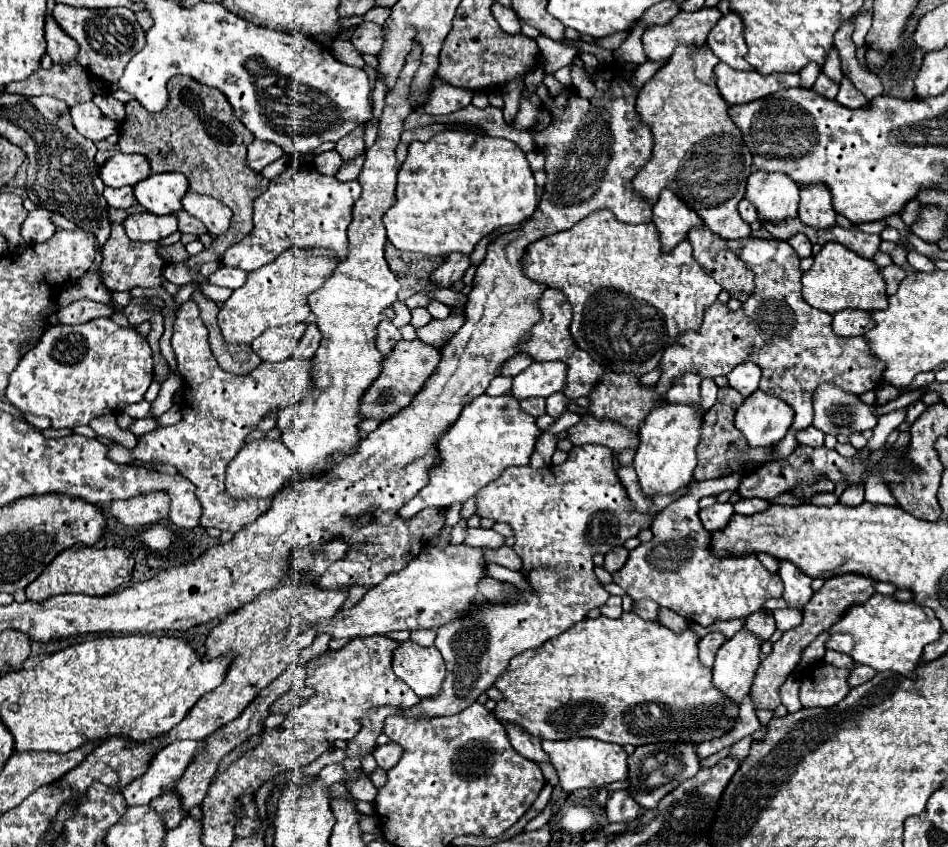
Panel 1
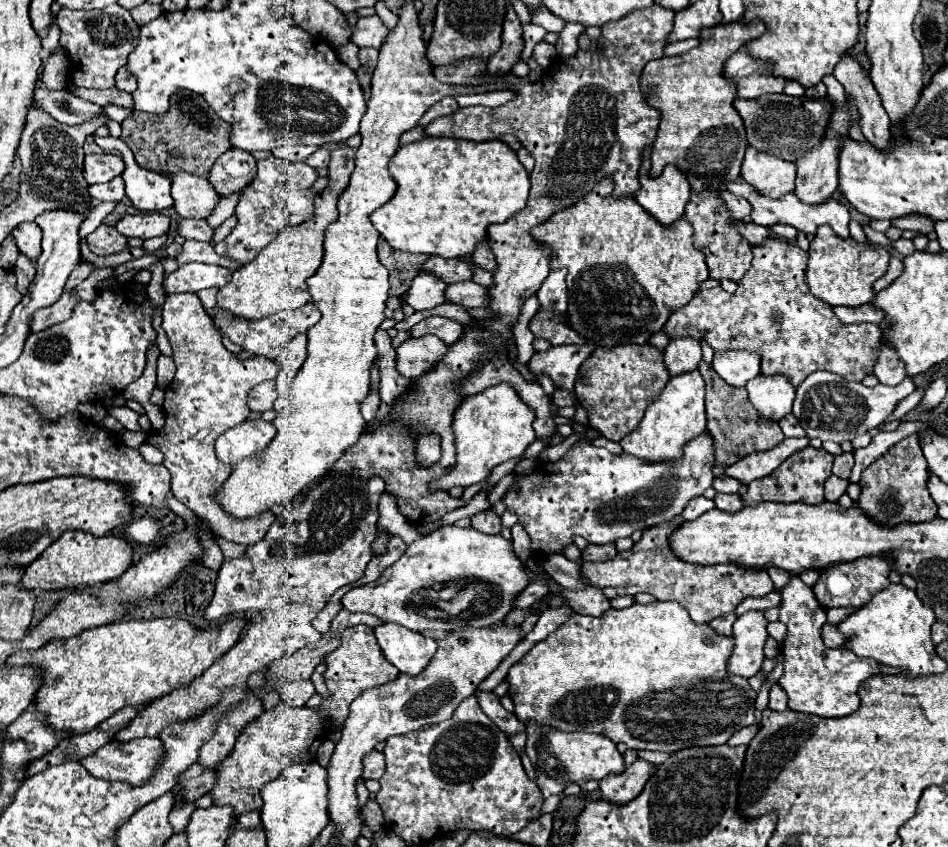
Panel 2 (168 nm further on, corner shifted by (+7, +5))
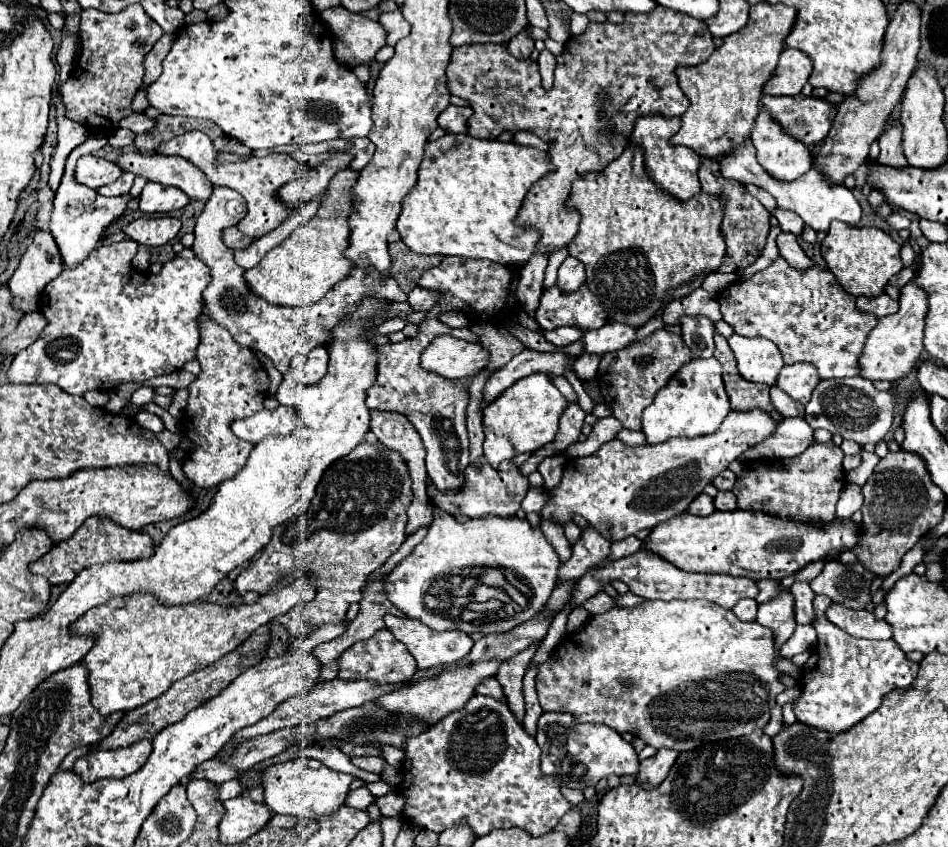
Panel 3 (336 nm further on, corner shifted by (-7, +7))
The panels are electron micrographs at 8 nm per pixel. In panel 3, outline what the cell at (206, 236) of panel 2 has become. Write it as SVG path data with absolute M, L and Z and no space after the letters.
M226 227L222 231L222 241L230 249L244 249L244 247L248 247L252 243L252 239L246 239L236 227Z

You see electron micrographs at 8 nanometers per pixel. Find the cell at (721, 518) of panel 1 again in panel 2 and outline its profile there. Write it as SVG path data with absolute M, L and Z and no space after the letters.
M694 497L692 501L688 501L688 505L684 507L684 513L680 513L684 519L698 519L702 513L714 509L714 503L706 497Z

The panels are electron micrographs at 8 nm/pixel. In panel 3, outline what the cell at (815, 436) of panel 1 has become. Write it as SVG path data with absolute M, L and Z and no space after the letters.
M772 387L772 389L770 389L770 397L774 399L774 395L778 395L778 399L780 399L782 405L784 405L784 409L780 411L784 417L792 417L792 415L796 415L796 411L798 411L798 417L804 417L804 407L802 407L800 403L794 403L784 391L778 391L778 387Z

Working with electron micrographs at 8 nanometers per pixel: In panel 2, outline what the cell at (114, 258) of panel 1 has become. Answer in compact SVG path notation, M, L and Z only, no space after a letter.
M100 225L94 233L86 237L86 243L94 255L112 255L128 247L126 237L120 235L116 227L110 227L110 225Z

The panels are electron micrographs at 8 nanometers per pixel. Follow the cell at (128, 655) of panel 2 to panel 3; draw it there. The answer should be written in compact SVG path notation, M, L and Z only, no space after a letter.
M298 577L276 593L262 595L256 605L240 605L240 609L212 603L162 607L148 595L112 599L84 613L70 627L74 637L94 637L94 647L82 659L82 665L88 669L90 703L102 717L128 713L168 691L178 679L216 663L240 647L258 627L288 613L300 601L312 601L314 595L316 585L308 577Z

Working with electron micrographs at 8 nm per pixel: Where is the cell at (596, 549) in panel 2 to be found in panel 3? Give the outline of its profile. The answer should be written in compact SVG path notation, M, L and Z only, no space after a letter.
M594 527L582 533L582 539L574 545L572 557L558 567L558 585L564 585L570 579L578 579L588 569L596 567L610 557L610 541L606 541Z

